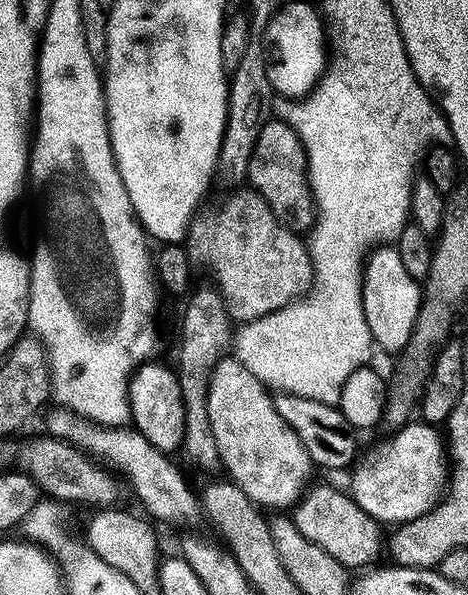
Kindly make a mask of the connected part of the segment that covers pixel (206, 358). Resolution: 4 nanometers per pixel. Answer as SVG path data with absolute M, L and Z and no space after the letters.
M206 285L195 291L184 300L186 303L185 312L181 315L181 348L177 351L175 364L185 402L185 436L181 442L181 451L191 466L198 467L201 471L220 472L222 465L219 445L215 445L215 433L211 427L211 417L207 413L207 397L209 382L218 361L226 358L234 346L235 323L230 319L221 295L212 286Z

